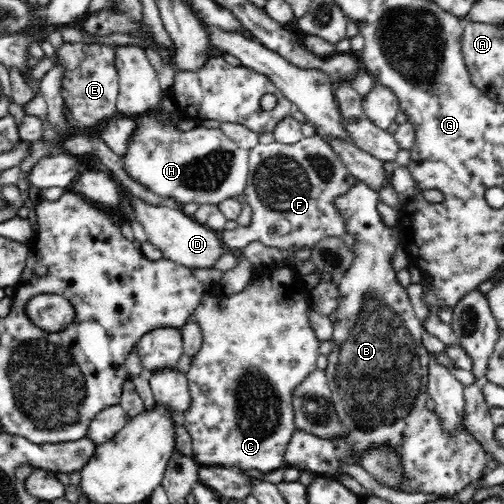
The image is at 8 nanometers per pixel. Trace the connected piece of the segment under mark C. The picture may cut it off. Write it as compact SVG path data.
M271 268L261 269L261 271L257 275L259 283L256 280L254 285L248 285L243 291L233 295L228 295L228 292L222 291L220 283L207 284L203 288L203 299L193 312L193 320L201 327L203 333L203 343L195 356L191 358L190 367L185 372L191 399L188 410L183 412L183 426L189 432L192 439L193 453L191 456L199 465L232 468L243 473L246 470L257 470L260 473L268 474L268 472L285 466L283 460L287 442L291 439L292 433L297 429L292 406L293 392L295 386L299 385L316 368L316 357L321 353L319 351L321 340L316 337L305 315L306 308L310 304L308 291L304 288L302 281L299 280L299 276L294 277L294 281L297 281L297 284L291 285L278 283L274 278L271 278Z

